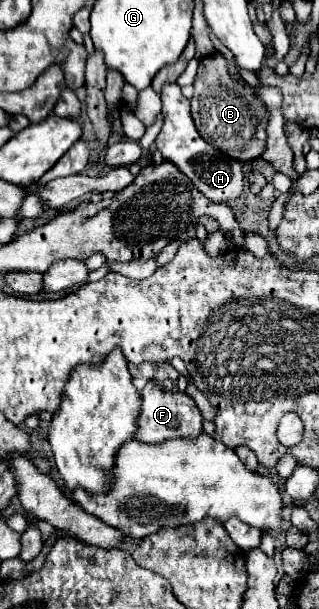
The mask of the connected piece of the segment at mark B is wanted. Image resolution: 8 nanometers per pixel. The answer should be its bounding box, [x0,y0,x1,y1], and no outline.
[190,51,268,163]

